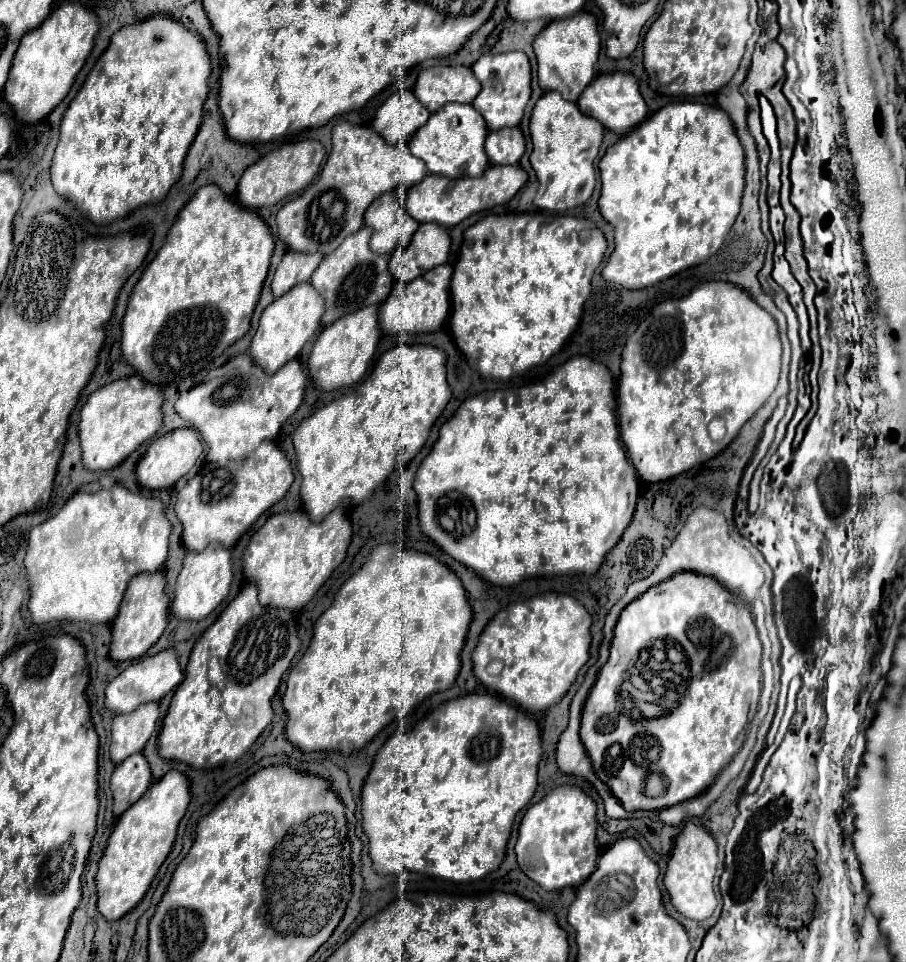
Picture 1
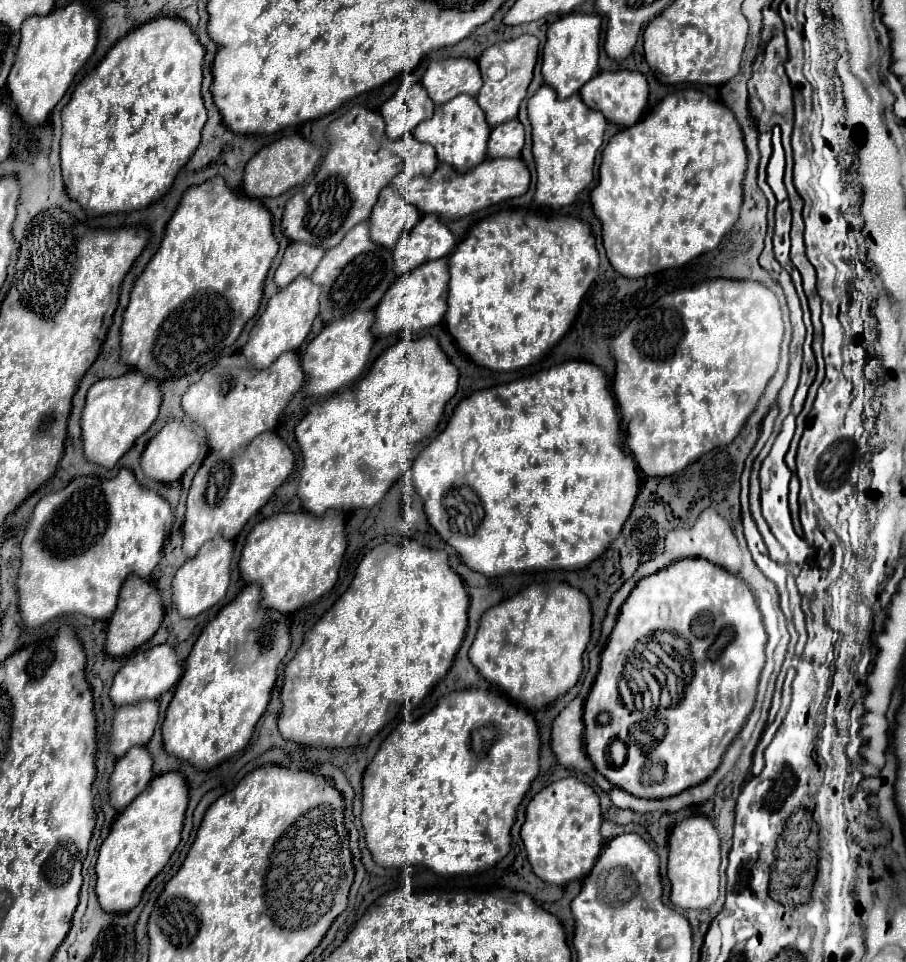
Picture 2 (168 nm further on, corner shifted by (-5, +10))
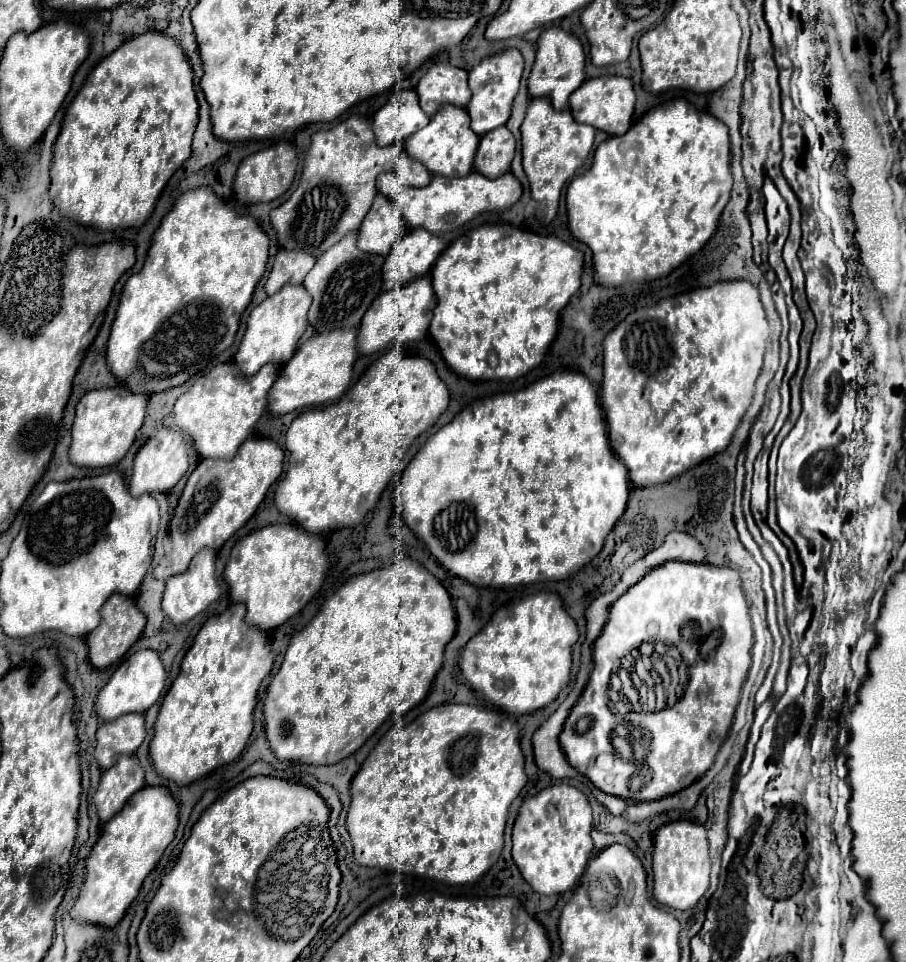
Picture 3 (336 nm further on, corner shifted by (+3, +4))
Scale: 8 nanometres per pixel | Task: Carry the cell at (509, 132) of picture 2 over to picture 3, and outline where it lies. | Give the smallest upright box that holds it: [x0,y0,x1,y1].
[475,126,515,178]

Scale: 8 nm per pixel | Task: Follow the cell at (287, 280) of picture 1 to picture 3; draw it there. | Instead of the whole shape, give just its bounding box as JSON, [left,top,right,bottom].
[265,250,315,296]

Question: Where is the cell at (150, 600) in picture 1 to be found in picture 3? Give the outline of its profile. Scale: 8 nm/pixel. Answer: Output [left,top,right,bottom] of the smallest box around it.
[87,594,147,670]

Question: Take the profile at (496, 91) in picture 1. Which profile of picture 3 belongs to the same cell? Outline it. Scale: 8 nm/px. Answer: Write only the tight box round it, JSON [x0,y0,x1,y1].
[467,48,523,134]

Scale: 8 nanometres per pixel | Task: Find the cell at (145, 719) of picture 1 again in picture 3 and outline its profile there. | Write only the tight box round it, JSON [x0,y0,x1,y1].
[95,714,145,770]

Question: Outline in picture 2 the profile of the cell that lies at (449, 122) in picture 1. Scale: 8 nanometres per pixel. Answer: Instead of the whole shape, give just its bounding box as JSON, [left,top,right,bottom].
[413,94,491,172]

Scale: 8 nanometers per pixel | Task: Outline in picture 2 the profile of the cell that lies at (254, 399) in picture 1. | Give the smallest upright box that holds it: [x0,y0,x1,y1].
[183,352,303,450]

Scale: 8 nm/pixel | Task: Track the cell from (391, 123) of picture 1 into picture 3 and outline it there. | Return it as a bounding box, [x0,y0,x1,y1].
[373,90,429,146]

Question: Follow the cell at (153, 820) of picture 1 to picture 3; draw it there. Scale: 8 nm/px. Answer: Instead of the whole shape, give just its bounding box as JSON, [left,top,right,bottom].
[71,786,179,926]

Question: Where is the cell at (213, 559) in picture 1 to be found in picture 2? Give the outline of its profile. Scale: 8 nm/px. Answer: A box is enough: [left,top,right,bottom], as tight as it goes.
[173,538,233,618]

